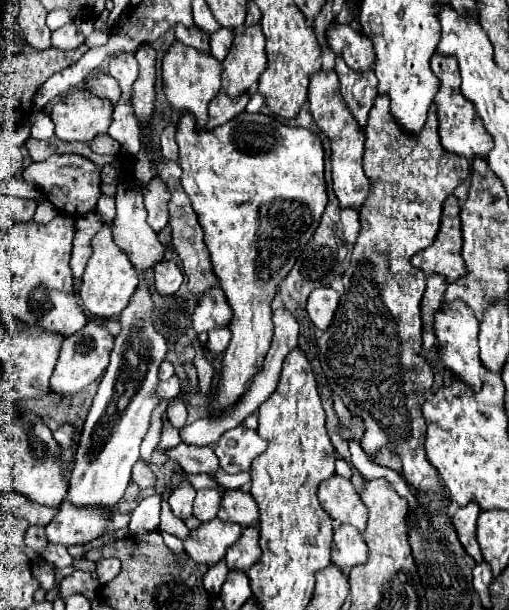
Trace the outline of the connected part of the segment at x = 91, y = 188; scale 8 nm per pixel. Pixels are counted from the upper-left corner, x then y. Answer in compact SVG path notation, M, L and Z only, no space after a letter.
M55 154L43 162L33 162L23 170L23 178L41 188L45 198L59 208L59 212L67 216L83 216L85 212L93 210L97 198L101 196L101 168L79 154Z

